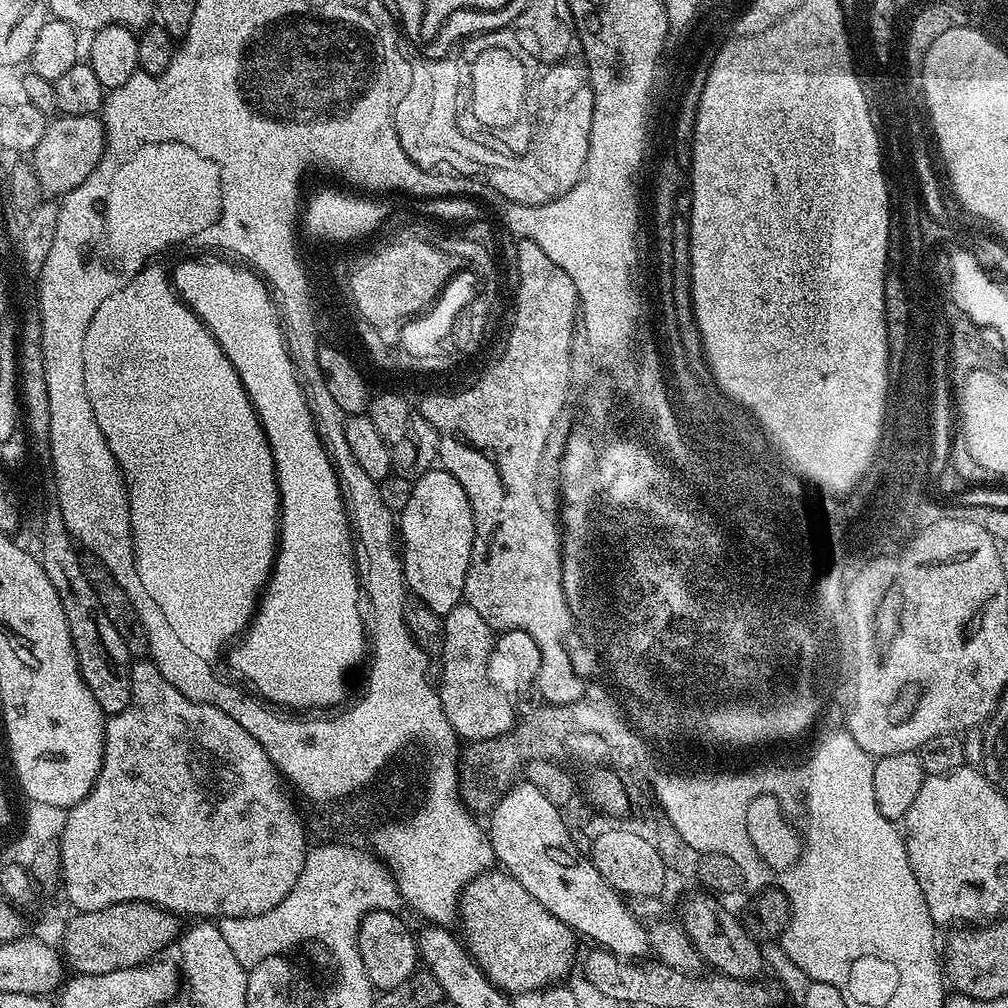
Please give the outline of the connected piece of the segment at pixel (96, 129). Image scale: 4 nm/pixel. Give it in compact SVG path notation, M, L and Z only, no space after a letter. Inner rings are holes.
M60 114L55 119L49 123L46 134L42 134L42 140L30 153L30 163L38 174L38 182L43 186L45 193L64 198L75 188L82 186L82 182L86 182L86 178L90 178L92 171L98 166L104 153L104 122L99 115Z

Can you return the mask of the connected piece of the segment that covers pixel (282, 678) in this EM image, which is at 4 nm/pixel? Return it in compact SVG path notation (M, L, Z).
M188 260L185 264L178 265L176 273L173 271L170 276L180 299L207 326L210 334L222 346L226 358L230 358L230 362L234 366L234 370L238 374L242 386L250 398L252 408L256 412L256 417L258 417L260 425L264 428L264 433L268 439L268 452L270 453L271 463L276 465L276 487L280 494L278 551L272 565L272 575L268 577L267 585L258 601L258 607L246 631L243 633L242 639L239 641L241 644L229 654L228 660L232 663L233 670L241 676L239 679L245 685L253 684L253 686L248 686L255 689L269 705L279 706L281 709L332 708L344 696L344 679L347 678L348 671L363 656L364 659L366 656L366 631L359 614L360 581L357 579L356 561L354 559L354 535L352 529L349 527L348 514L344 508L343 494L340 493L340 484L336 478L332 458L328 455L328 449L324 447L319 435L316 433L316 423L312 420L310 406L304 397L303 383L297 373L296 365L292 362L292 356L288 353L285 333L283 331L280 333L280 320L276 317L277 305L275 303L272 305L268 301L268 296L270 297L269 285L255 271L249 270L247 267L244 268L235 268L234 265L223 264L220 260Z

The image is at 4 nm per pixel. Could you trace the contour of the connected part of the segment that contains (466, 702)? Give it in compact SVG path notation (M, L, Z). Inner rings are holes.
M461 602L448 615L443 617L444 624L444 665L440 668L438 691L442 710L456 731L457 737L464 742L493 740L512 731L518 720L518 713L510 703L509 697L495 688L487 673L494 643L494 630L474 610L474 606Z

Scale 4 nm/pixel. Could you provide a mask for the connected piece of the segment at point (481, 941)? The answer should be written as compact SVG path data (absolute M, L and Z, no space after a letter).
M506 871L482 872L464 887L458 920L464 923L463 939L472 959L490 983L505 994L539 993L561 983L575 964L577 967L578 933L566 922L554 918L522 882Z

